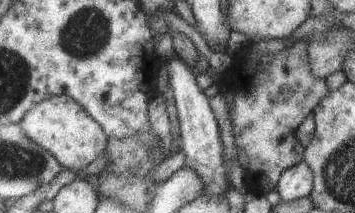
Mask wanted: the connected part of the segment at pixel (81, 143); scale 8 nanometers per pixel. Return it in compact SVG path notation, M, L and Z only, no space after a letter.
M51 95L33 106L19 123L20 129L33 142L50 152L66 169L78 171L92 163L107 148L104 130L70 96Z

